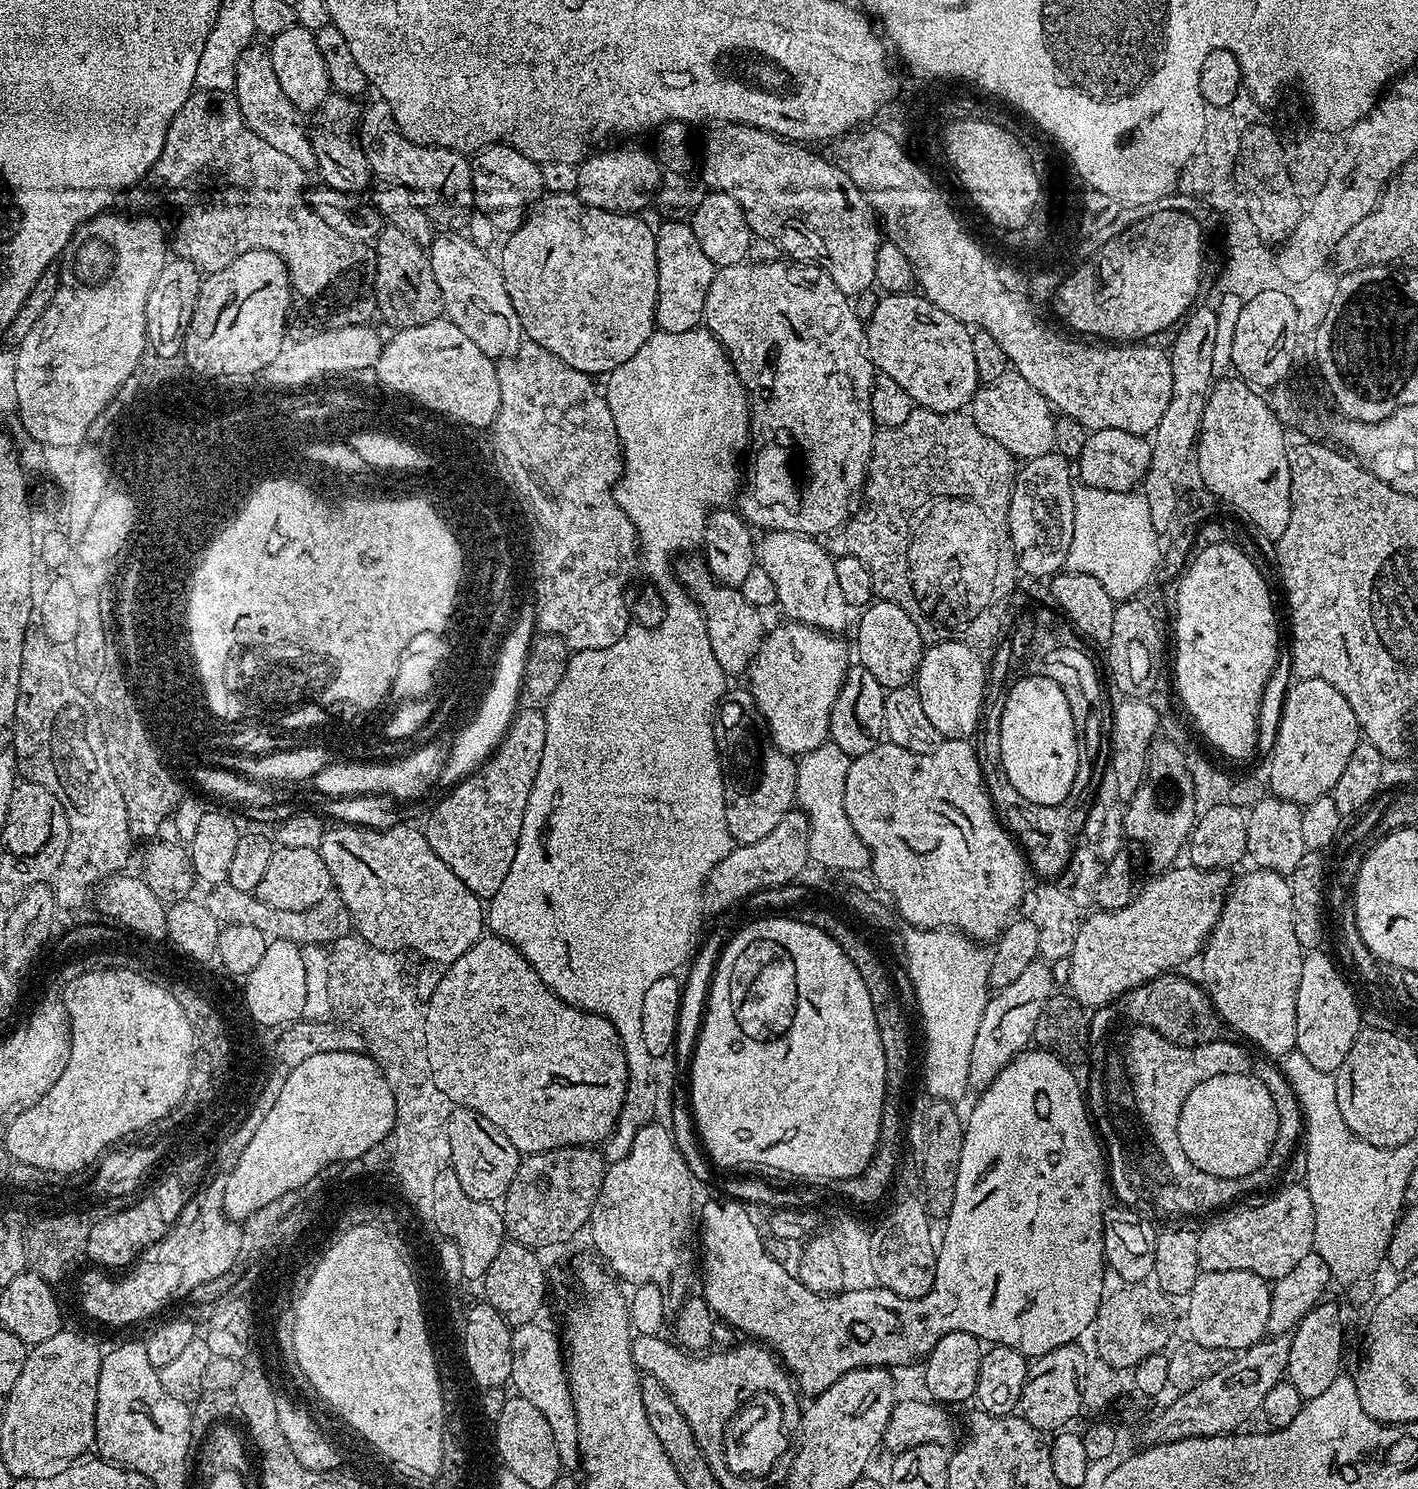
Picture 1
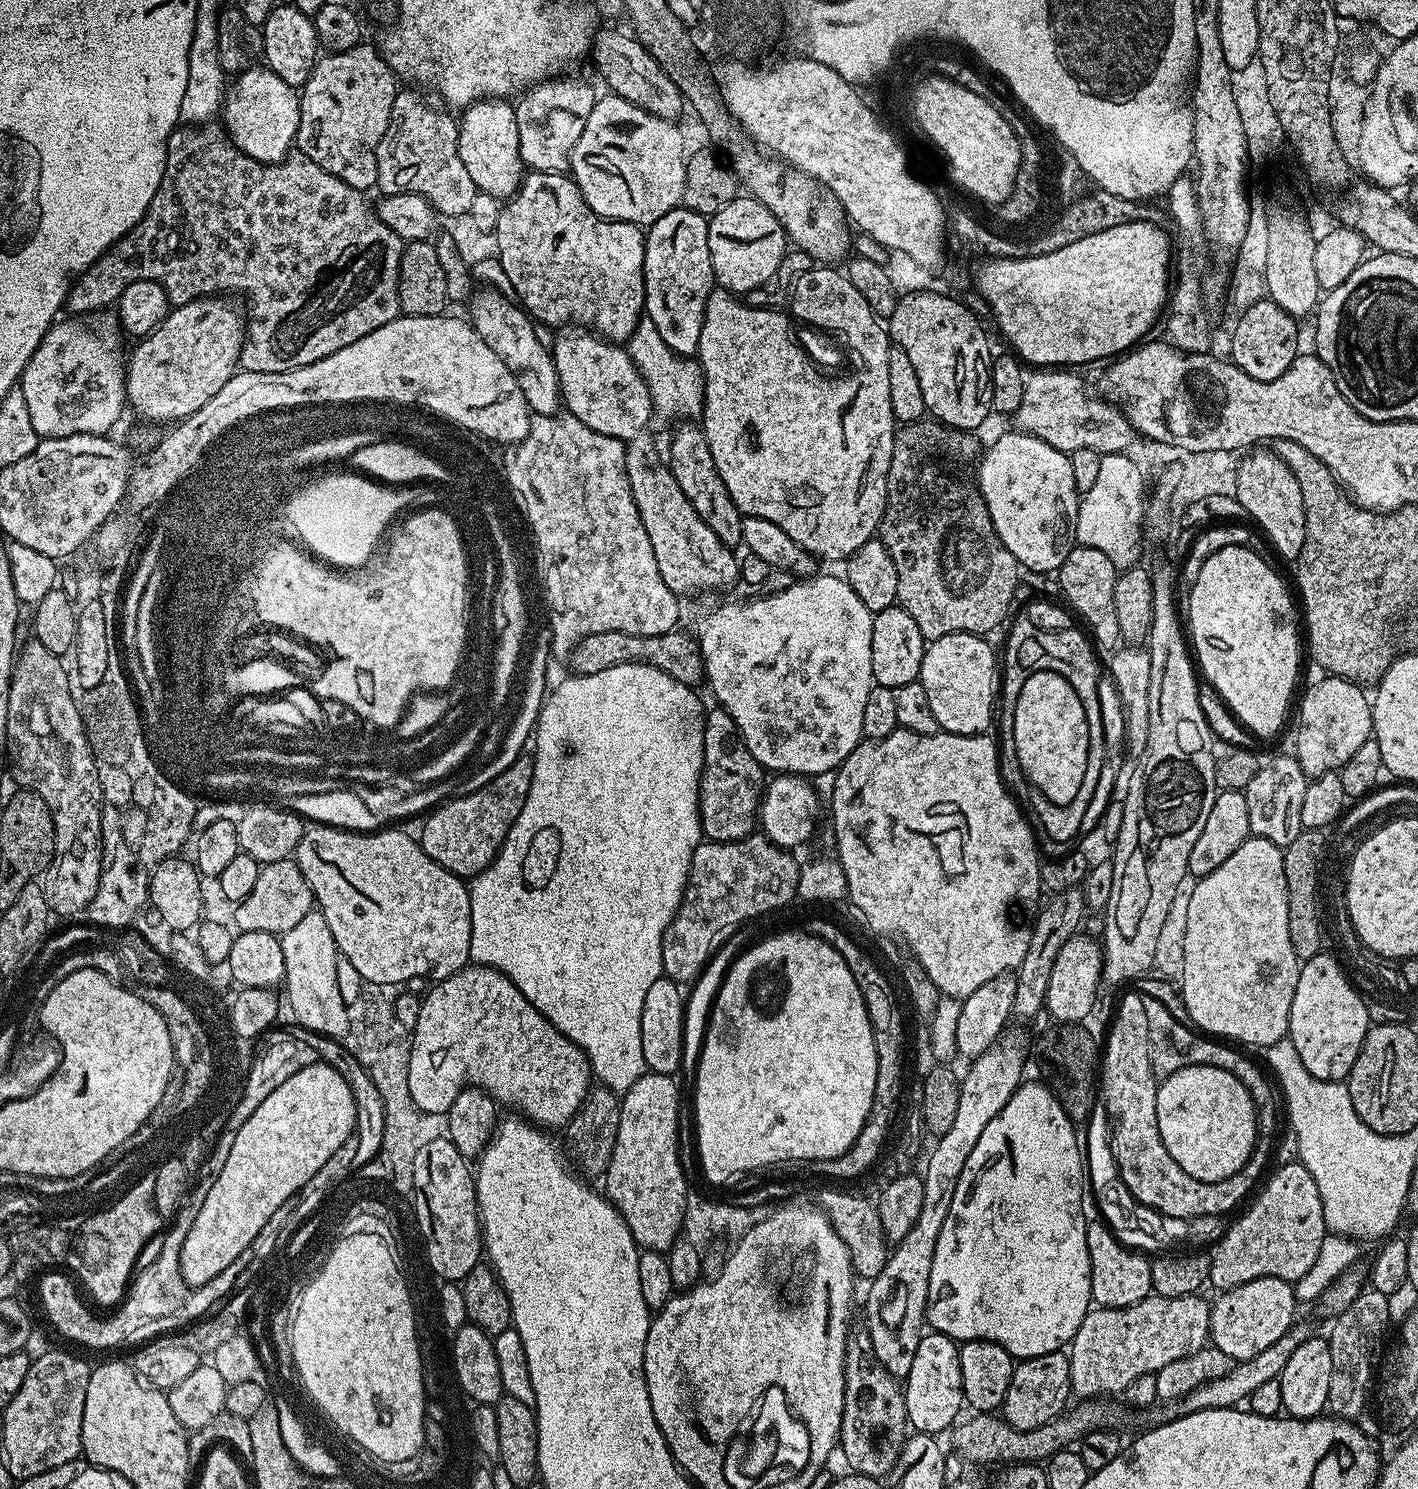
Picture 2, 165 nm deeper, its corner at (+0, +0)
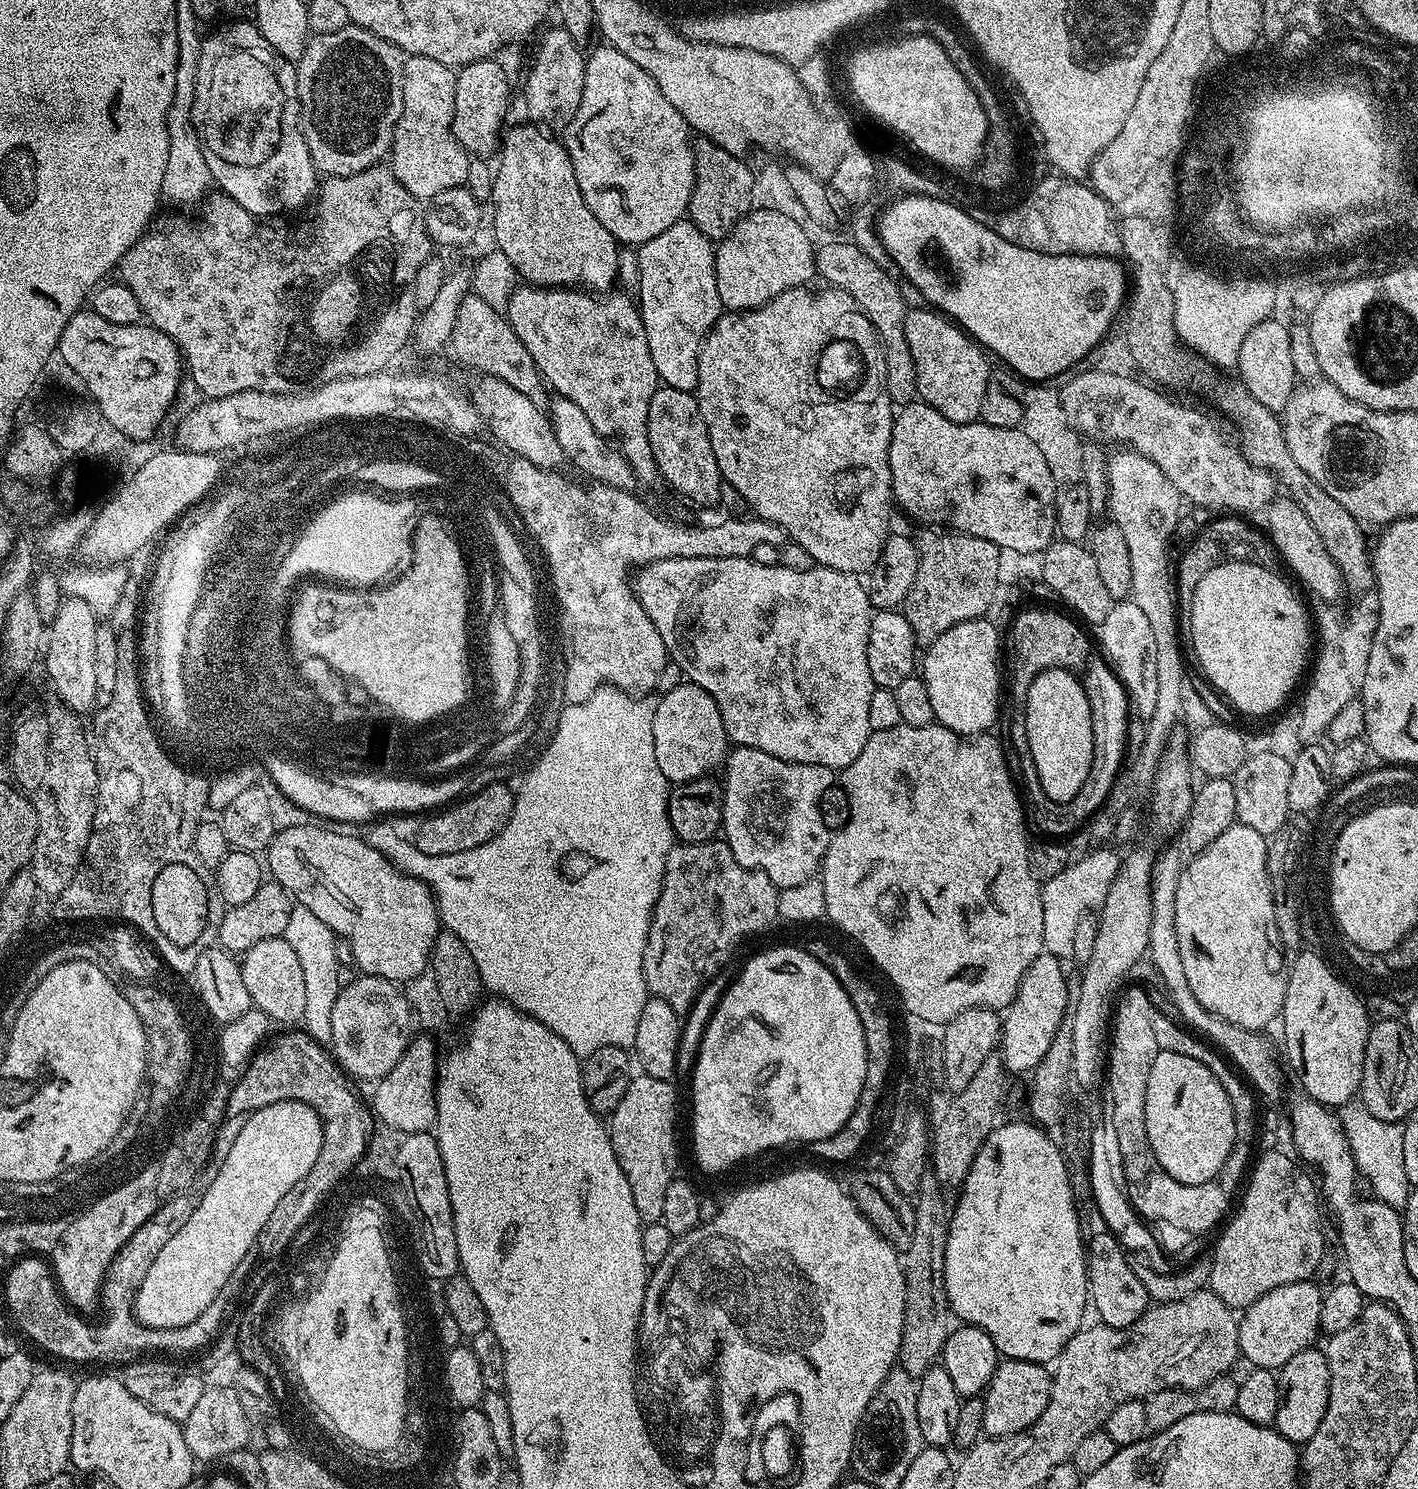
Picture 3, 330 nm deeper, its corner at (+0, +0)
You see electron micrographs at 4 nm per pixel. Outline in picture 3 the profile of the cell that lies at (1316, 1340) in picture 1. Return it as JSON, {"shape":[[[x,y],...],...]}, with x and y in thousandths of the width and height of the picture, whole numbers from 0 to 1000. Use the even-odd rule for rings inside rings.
{"shape":[[[926,904],[913,909],[910,915],[904,917],[901,919],[901,926],[903,936],[899,960],[902,964],[907,966],[910,970],[919,971],[924,966],[927,966],[935,950],[935,942],[938,939],[938,917],[935,915],[933,907]]]}

